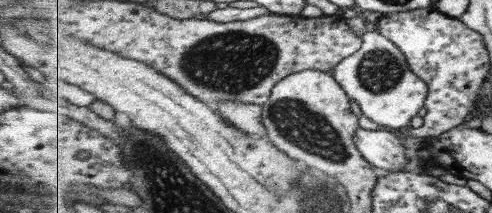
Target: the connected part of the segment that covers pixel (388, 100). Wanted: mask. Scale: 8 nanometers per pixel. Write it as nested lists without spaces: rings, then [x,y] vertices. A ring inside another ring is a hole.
[[[367,31],[362,37],[361,50],[339,62],[334,68],[334,77],[354,99],[357,110],[373,123],[391,129],[410,127],[411,120],[425,106],[429,84],[411,70],[403,51],[381,31]]]

